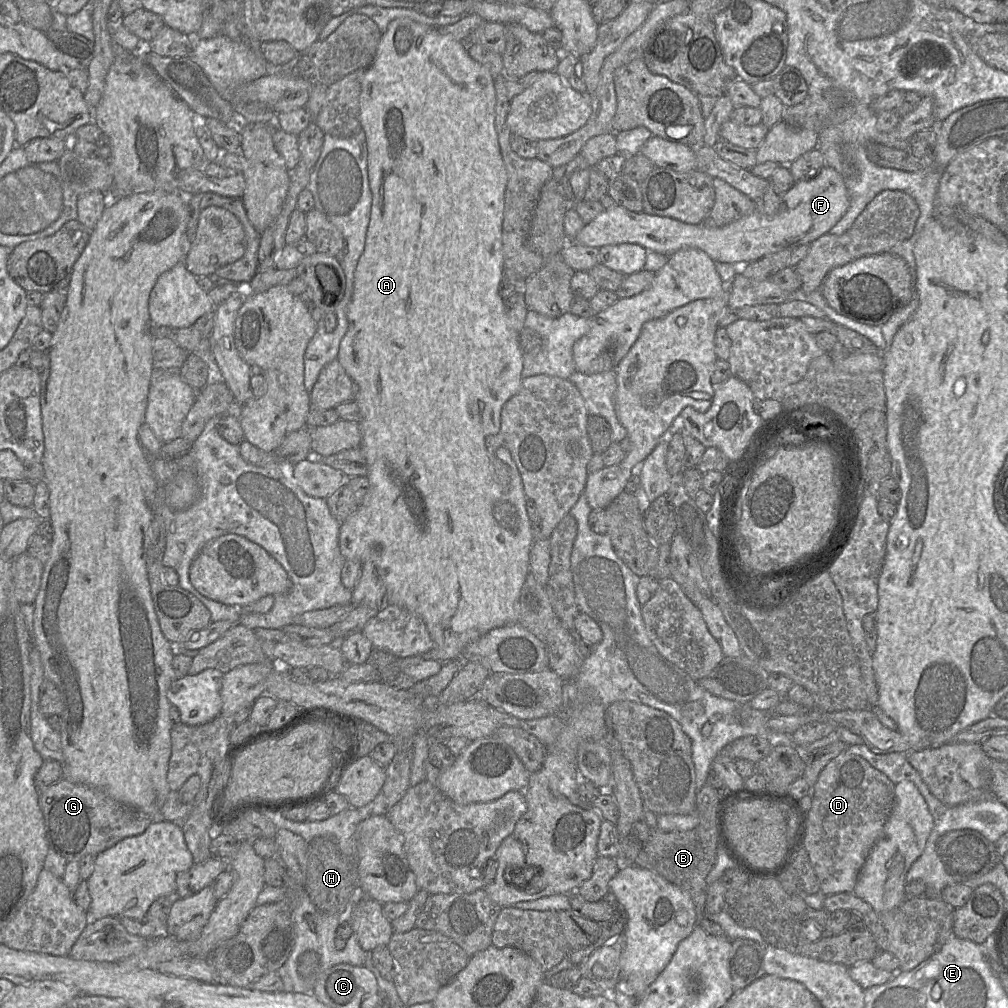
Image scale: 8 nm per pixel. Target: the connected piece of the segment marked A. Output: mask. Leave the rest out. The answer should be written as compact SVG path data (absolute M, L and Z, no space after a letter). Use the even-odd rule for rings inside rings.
M397 18L391 21L388 24L387 30L382 34L375 58L369 67L366 68L362 81L360 94L360 121L365 132L368 149L368 176L370 190L372 192L372 206L370 222L366 235L366 243L354 272L353 294L347 306L348 329L341 340L337 358L357 387L354 400L358 404L361 412L361 420L359 422L361 444L359 448L364 453L367 461L368 473L366 477L369 481L369 489L363 503L358 507L357 511L345 521L341 522L339 529L339 548L342 556L346 560L359 562L361 565L368 561L374 565L376 573L386 588L386 603L405 608L419 616L426 624L434 642L434 648L427 653L430 653L431 657L437 661L447 662L451 660L459 660L459 656L468 644L476 641L490 630L517 623L518 600L526 577L530 572L529 556L534 537L532 532L532 522L527 514L527 497L524 492L521 475L510 451L502 445L501 411L505 403L517 394L523 379L523 350L520 345L520 333L524 328L525 318L529 309L526 306L523 292L520 291L519 303L510 310L505 307L504 301L498 292L499 283L504 279L502 222L504 213L504 192L507 185L507 170L501 155L495 128L496 91L494 87L494 77L491 75L487 67L470 57L468 50L462 41L457 40L452 35L442 34L438 28L440 27L430 27L415 22L409 18Z

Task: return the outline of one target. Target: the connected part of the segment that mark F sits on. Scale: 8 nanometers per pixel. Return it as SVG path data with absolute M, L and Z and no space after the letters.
M829 166L823 167L815 176L796 181L796 183L781 196L781 204L773 215L761 213L758 209L721 227L709 227L703 223L689 224L670 217L633 212L625 207L614 205L605 208L592 221L586 223L573 241L590 246L601 247L610 244L636 243L647 251L658 252L667 256L683 248L696 248L707 253L715 262L744 265L765 255L783 249L795 249L802 244L810 244L818 237L828 234L837 224L850 206L850 199L842 176Z

